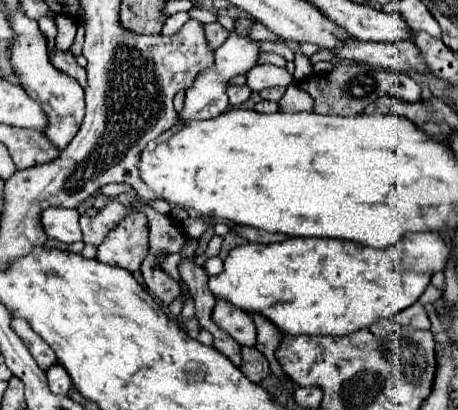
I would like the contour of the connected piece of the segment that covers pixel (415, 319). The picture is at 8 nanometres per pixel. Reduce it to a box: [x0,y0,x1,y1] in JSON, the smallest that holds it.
[393,303,431,329]

